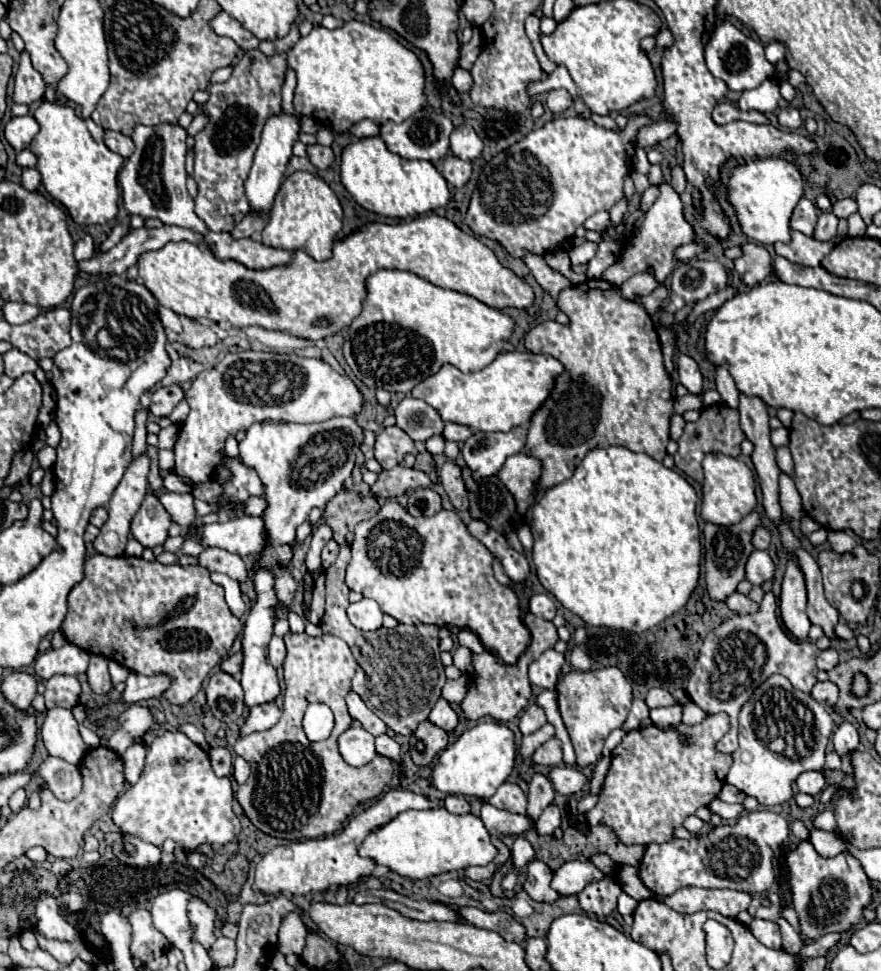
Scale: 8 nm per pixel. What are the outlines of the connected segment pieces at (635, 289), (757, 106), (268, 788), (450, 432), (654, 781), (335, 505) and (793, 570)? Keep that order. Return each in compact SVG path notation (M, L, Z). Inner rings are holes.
M640 272L640 274L634 274L632 278L628 278L624 284L618 286L620 290L620 296L624 300L634 300L636 296L642 296L642 294L650 294L654 288L656 288L656 280L652 274L646 274L646 272Z
M770 78L770 80L764 80L758 88L754 90L746 90L742 92L740 100L738 100L738 106L742 112L748 112L748 110L758 110L758 112L774 112L780 104L780 86L778 86L778 80Z
M288 632L284 636L288 656L284 660L284 682L286 682L286 694L284 694L284 708L282 708L282 718L280 722L266 730L266 732L254 732L250 736L238 738L234 750L238 756L242 756L250 768L252 774L242 784L236 792L236 800L240 794L240 806L248 820L262 830L268 836L274 838L284 838L284 840L306 840L306 838L318 838L318 836L328 836L334 834L336 830L342 828L342 824L348 820L348 816L354 812L356 806L366 804L376 800L384 786L392 780L392 760L377 754L374 763L366 764L362 768L354 768L344 762L340 750L338 750L338 736L352 726L352 716L348 714L346 708L346 694L350 692L350 680L358 668L348 644L332 634L322 634L320 638L312 638L308 634L294 634ZM312 702L322 702L330 706L336 718L336 726L332 730L332 736L324 742L308 742L304 730L302 730L302 716L306 712L306 706Z
M448 422L442 432L442 436L446 440L454 440L454 442L466 442L470 438L470 434L472 434L470 428L466 428L462 424L454 424L454 422Z
M706 716L704 722L696 726L684 726L680 724L680 732L690 734L692 742L682 744L678 738L678 732L672 730L660 730L656 726L648 728L638 728L632 730L624 736L624 740L612 750L612 764L604 780L604 790L600 794L600 800L592 810L588 810L586 824L596 826L596 824L606 824L610 826L618 838L624 844L652 844L652 842L666 842L672 840L674 834L672 830L676 826L682 826L682 822L696 812L696 808L710 804L724 786L726 772L732 764L728 754L720 754L714 750L714 744L728 732L728 720L726 716Z
M360 492L336 494L324 508L324 520L334 532L334 540L338 544L352 544L354 530L352 526L370 518L374 514L374 496L364 496ZM344 526L344 530L340 528Z
M794 554L786 564L786 574L782 580L780 612L786 628L798 640L808 640L808 630L812 624L806 616L806 582L804 582L804 574L800 570L798 558Z

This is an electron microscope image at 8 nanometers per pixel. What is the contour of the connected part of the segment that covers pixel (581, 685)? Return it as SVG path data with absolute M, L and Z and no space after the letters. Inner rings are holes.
M602 668L588 672L574 670L558 680L556 692L558 692L558 708L576 752L576 764L580 768L594 766L602 758L602 748L608 734L614 728L622 728L630 712L632 704L630 682L618 668Z

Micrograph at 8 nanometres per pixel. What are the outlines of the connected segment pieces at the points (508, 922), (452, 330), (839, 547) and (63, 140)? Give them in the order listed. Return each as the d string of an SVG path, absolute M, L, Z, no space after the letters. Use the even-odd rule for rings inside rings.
M458 908L460 916L464 920L468 920L470 924L478 926L478 928L484 928L484 930L494 930L498 932L504 940L508 942L516 942L516 944L524 944L526 940L526 928L516 922L510 914L506 912L494 912L494 914L488 914L488 912L482 912L478 908Z
M378 270L374 276L370 276L366 286L368 286L366 304L362 316L358 316L358 320L354 320L354 324L348 330L344 356L352 372L366 386L384 388L388 392L398 394L410 392L416 384L436 374L444 364L452 364L462 372L474 372L478 368L488 366L506 348L516 326L514 318L508 316L506 312L486 306L468 294L434 286L412 272Z
M828 530L828 542L830 542L830 546L832 546L832 550L834 552L848 552L850 548L854 548L856 546L856 542L854 542L854 538L850 538L846 532L842 532L842 530Z
M44 104L34 112L40 124L40 132L30 144L30 150L38 158L38 172L42 174L42 184L46 192L66 206L72 220L80 226L108 224L118 214L118 172L124 158L110 152L104 144L104 130L92 120L82 120L72 108Z

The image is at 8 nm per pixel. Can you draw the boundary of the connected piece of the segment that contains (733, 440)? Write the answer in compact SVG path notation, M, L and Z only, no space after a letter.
M726 404L722 406L710 406L702 412L702 416L696 422L688 422L684 428L682 438L678 440L678 452L674 454L674 462L676 468L682 470L686 476L690 476L696 482L702 482L702 458L708 452L722 452L728 456L740 456L740 444L746 438L746 434L740 428L738 422L738 410L734 408L726 408Z

